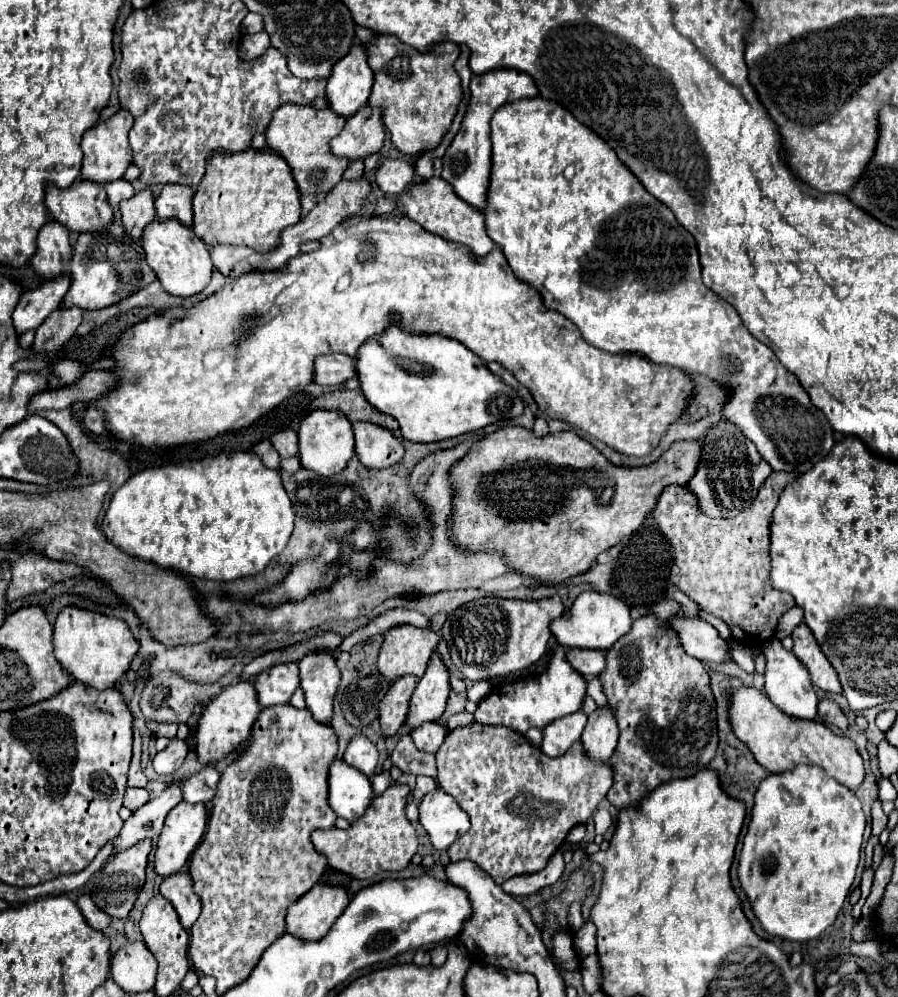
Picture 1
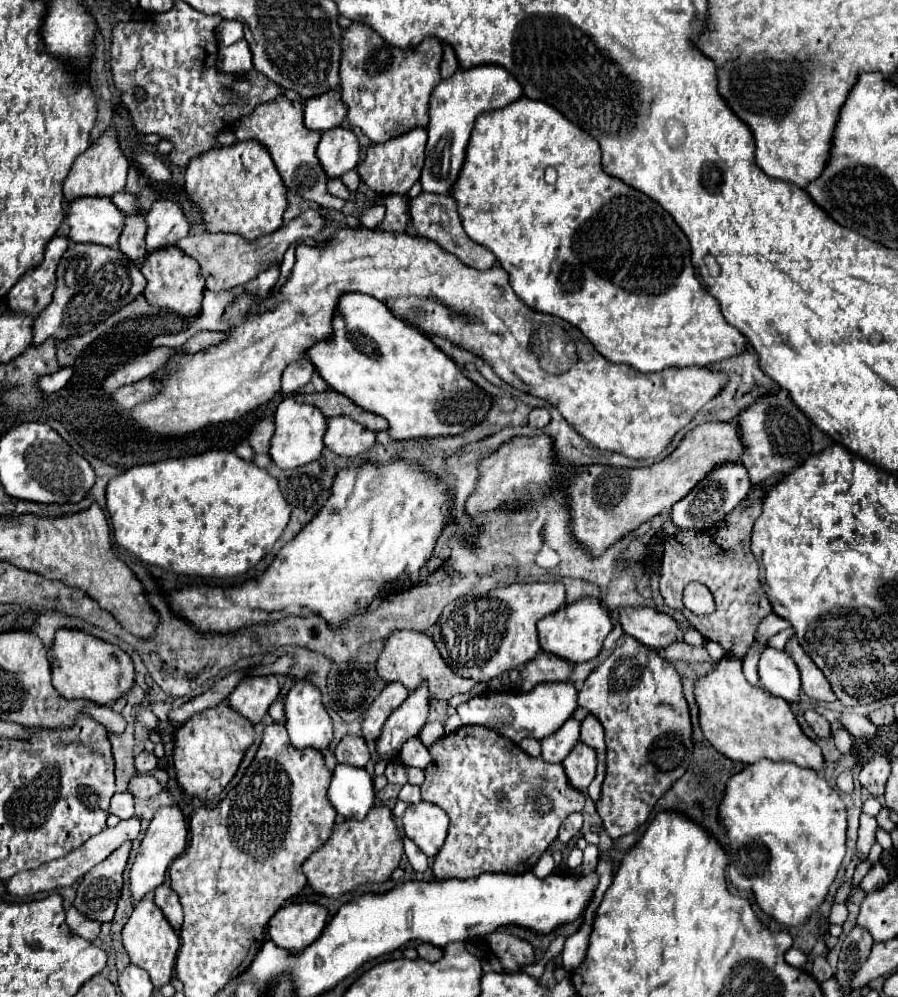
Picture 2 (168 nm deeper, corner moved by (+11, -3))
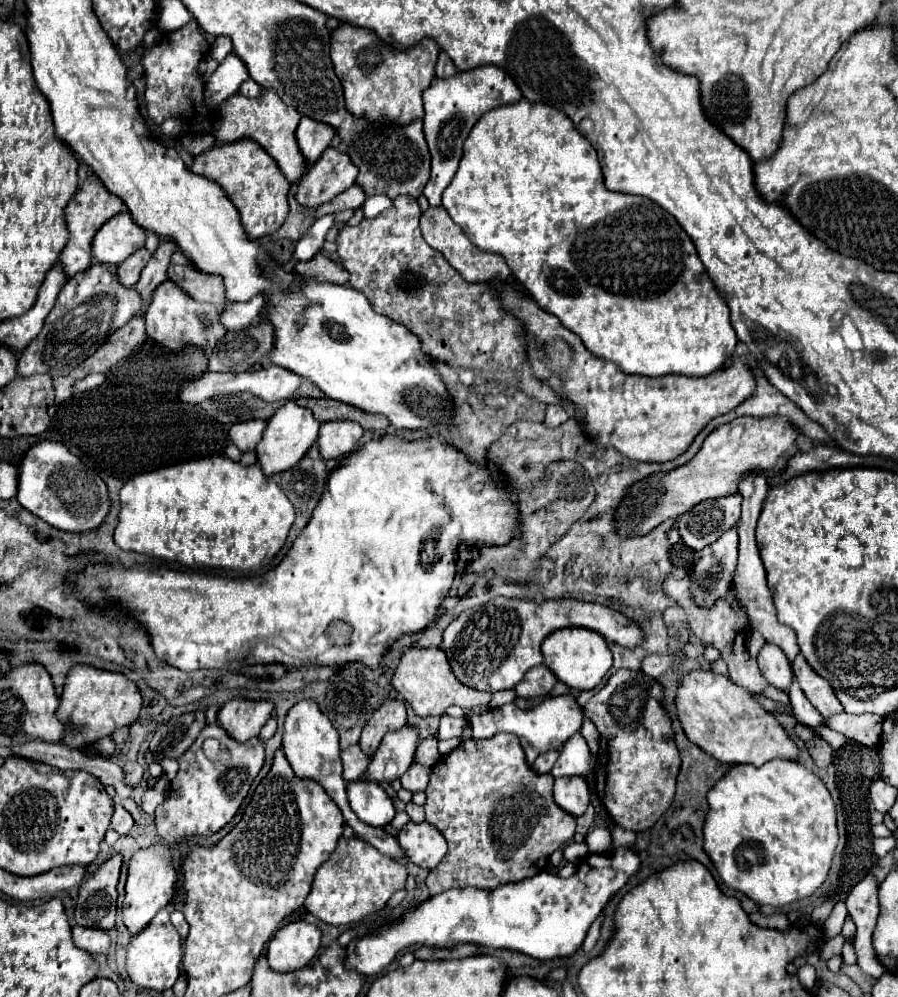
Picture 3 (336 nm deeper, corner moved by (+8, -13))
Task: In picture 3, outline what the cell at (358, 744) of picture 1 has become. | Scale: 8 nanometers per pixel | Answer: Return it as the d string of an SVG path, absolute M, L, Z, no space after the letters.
M351 745L347 749L341 751L341 761L343 761L343 779L347 783L363 779L367 765L369 765L369 757L361 751L359 745Z

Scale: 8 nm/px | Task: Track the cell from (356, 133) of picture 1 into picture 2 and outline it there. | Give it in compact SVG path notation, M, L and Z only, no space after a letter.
M334 127L322 133L316 155L328 177L342 177L360 163L360 143L352 129Z

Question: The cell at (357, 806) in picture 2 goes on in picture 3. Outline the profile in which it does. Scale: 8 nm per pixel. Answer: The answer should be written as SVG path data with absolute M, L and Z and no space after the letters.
M365 779L349 783L347 797L355 815L371 827L385 827L395 817L393 801L379 783L371 783Z

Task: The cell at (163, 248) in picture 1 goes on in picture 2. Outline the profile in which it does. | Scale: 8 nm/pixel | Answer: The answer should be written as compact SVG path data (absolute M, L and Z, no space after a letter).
M170 245L170 249L158 249L158 253L148 253L140 271L148 281L144 289L144 297L152 305L172 309L178 315L190 315L194 311L200 311L204 281L198 263L192 257L186 257L186 253L178 253L176 245Z

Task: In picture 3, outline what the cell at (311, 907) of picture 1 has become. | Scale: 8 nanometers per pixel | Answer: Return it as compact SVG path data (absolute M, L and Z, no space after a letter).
M305 921L289 923L275 931L267 945L269 967L277 973L297 971L315 957L321 945L321 931Z

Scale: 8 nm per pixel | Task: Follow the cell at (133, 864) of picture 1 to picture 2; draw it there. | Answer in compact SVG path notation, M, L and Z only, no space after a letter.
M132 841L118 847L106 861L90 869L80 881L74 907L98 923L110 923L124 885L124 869L130 857Z

